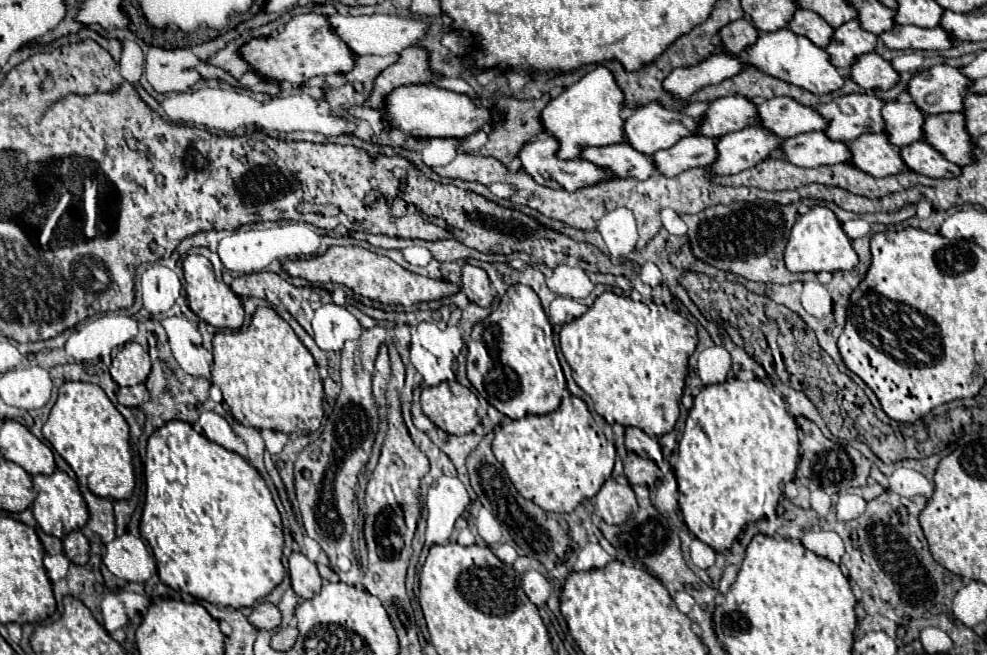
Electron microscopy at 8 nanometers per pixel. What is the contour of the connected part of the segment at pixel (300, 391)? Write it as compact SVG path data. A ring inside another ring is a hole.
M258 307L248 329L216 333L212 355L212 383L220 387L236 421L258 431L272 429L286 435L308 435L320 427L324 391L316 361L272 307Z

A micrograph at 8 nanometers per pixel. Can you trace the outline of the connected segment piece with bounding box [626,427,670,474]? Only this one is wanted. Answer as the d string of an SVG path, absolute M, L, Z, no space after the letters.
M626 427L626 449L640 455L640 457L656 461L656 465L663 474L670 473L670 464L664 461L664 457L662 457L662 449L658 438L648 437L642 429Z

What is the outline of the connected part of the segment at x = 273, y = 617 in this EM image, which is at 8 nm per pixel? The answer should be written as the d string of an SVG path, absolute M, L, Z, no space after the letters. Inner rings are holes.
M264 601L258 607L254 607L254 611L250 613L248 621L256 627L256 629L266 629L266 631L274 631L280 625L280 611L276 605Z

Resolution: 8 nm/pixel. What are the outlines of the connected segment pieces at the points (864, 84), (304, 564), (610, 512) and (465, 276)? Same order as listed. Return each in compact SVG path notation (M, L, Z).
M878 53L864 55L864 59L852 67L850 77L866 91L888 91L900 81L900 75L892 63L882 59Z
M292 553L288 563L290 563L288 571L292 579L292 589L302 599L312 599L320 591L320 585L322 585L322 577L316 565L304 553Z
M612 477L602 485L598 495L594 497L594 505L598 515L608 525L624 523L632 513L639 509L634 491L630 485L620 485Z
M466 263L462 269L462 291L468 295L468 299L472 303L476 303L480 307L490 307L494 301L488 273L470 263Z

